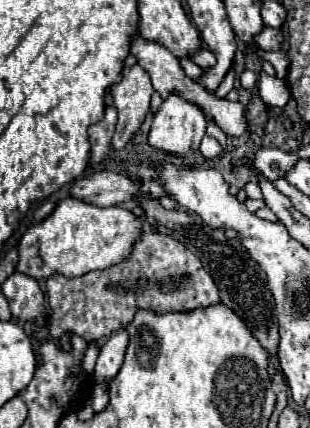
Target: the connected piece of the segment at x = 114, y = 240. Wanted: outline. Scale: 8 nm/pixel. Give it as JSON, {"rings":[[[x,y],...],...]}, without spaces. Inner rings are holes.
{"rings":[[[62,199],[56,209],[40,223],[32,225],[26,229],[26,233],[20,239],[18,245],[18,253],[20,253],[20,263],[16,265],[16,271],[32,277],[32,279],[48,279],[50,275],[64,275],[64,277],[80,277],[88,271],[94,269],[106,269],[110,265],[120,263],[122,259],[126,259],[132,251],[132,243],[140,237],[140,221],[138,217],[134,217],[128,209],[122,207],[94,207],[88,205],[80,199]]]}

